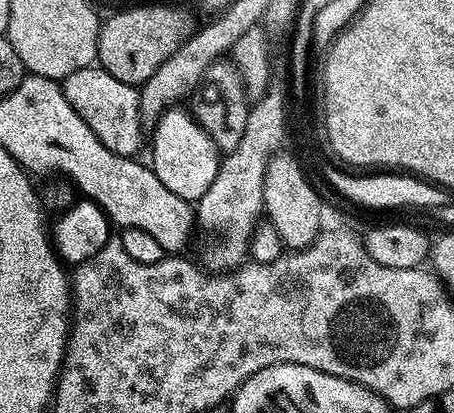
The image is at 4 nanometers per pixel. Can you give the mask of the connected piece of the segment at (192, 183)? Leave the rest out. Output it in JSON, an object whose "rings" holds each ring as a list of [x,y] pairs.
{"rings":[[[183,108],[167,110],[154,125],[153,130],[155,135],[149,138],[149,144],[151,140],[149,165],[157,180],[161,180],[161,184],[165,184],[169,192],[181,196],[181,200],[192,204],[198,203],[199,198],[205,196],[205,192],[209,192],[209,184],[213,184],[217,176],[221,161],[220,151],[215,149],[211,137]]]}

